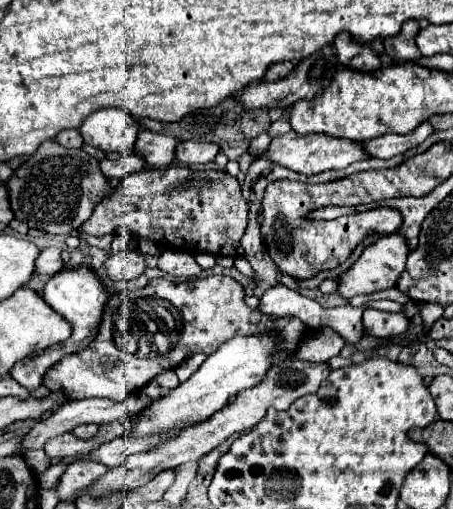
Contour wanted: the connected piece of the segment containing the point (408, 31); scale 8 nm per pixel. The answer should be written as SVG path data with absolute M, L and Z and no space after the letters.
M406 21L402 25L402 31L398 35L394 35L394 39L384 39L384 51L388 57L392 57L394 61L414 61L420 59L422 53L418 51L414 37L420 31L418 21Z

